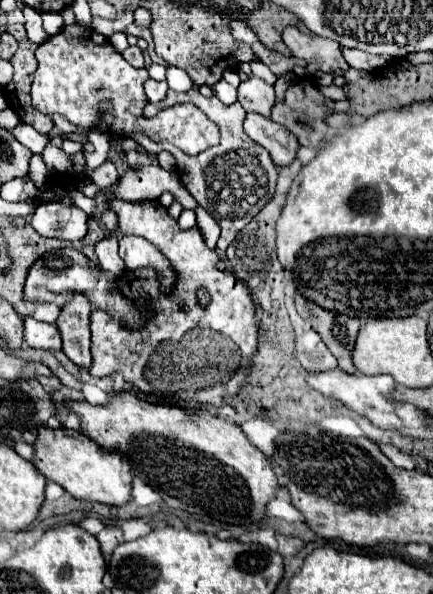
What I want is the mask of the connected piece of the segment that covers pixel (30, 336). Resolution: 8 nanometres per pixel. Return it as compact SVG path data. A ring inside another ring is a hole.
M24 318L24 342L30 348L42 348L42 350L60 350L60 332L54 324L38 322L34 318Z

